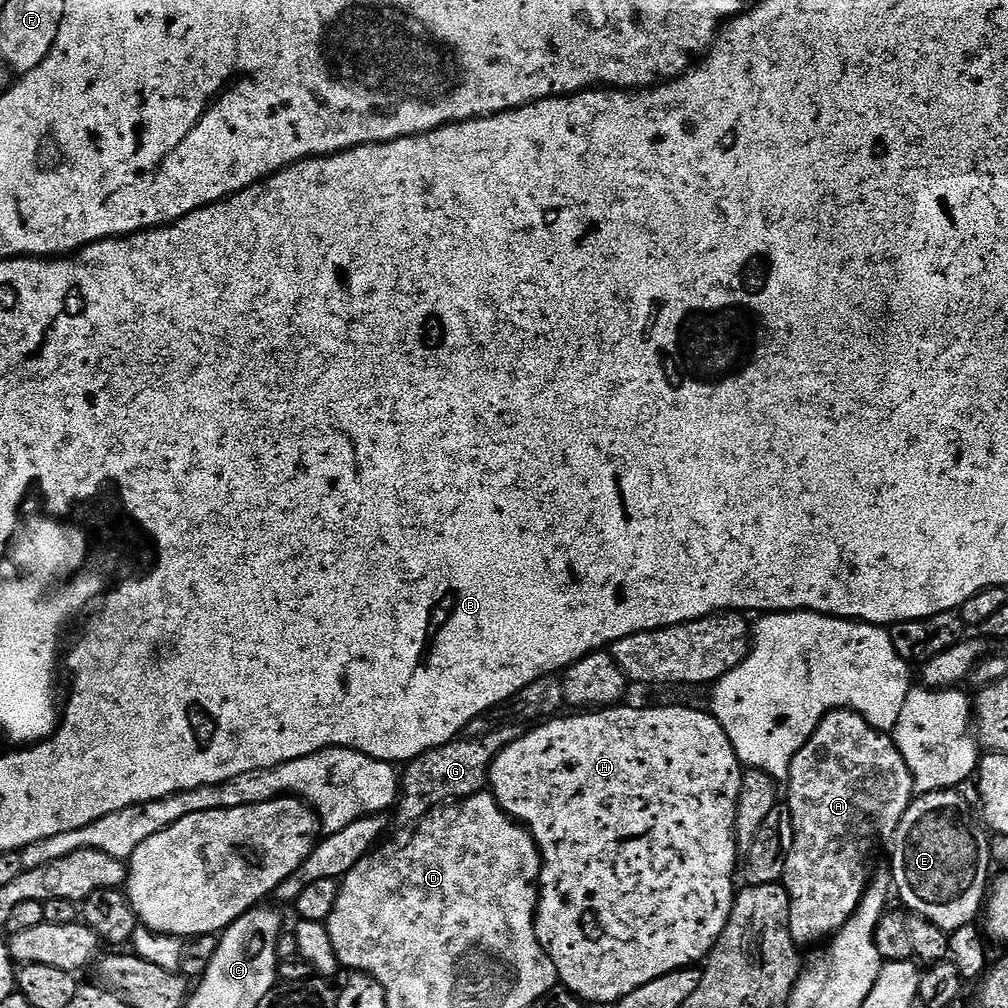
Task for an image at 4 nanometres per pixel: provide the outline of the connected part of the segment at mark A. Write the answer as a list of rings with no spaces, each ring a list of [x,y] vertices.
[[[827,712],[786,769],[786,816],[790,830],[792,826],[792,845],[790,842],[786,848],[782,883],[789,894],[789,930],[797,945],[804,946],[823,936],[831,937],[855,914],[869,883],[870,869],[874,864],[872,851],[876,848],[876,839],[880,840],[882,836],[880,827],[884,820],[892,822],[905,815],[909,811],[908,803],[909,806],[913,803],[914,785],[910,770],[902,774],[887,751],[876,745],[875,739],[880,731],[870,727],[858,712]]]

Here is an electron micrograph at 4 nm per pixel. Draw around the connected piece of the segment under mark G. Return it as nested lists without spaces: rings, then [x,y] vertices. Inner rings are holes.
[[[488,732],[485,736],[472,736],[469,740],[457,738],[447,744],[432,748],[421,756],[407,761],[405,772],[398,784],[398,809],[404,820],[419,822],[433,808],[475,796],[485,787],[490,776],[492,761],[505,746],[506,737],[500,732]]]

